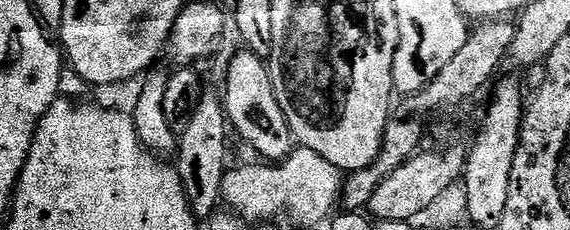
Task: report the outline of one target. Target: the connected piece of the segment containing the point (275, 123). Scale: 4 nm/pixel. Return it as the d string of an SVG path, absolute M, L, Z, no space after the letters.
M247 49L239 51L231 63L224 80L226 95L222 102L229 124L241 137L263 157L263 160L278 163L290 156L294 148L293 133L279 100L276 99L275 85L267 62Z

